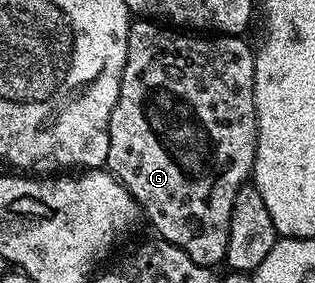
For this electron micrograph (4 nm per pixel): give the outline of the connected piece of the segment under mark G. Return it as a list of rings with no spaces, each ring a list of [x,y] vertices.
[[[136,19],[128,27],[128,54],[126,67],[122,71],[122,83],[118,91],[118,103],[114,103],[110,115],[110,151],[107,172],[113,173],[130,191],[130,195],[140,204],[141,214],[157,229],[159,240],[168,241],[174,247],[186,251],[190,259],[199,265],[216,267],[226,255],[230,235],[230,211],[234,207],[234,195],[252,177],[252,165],[256,162],[256,100],[254,99],[254,75],[256,59],[254,49],[244,42],[240,35],[189,35],[172,27],[165,27],[151,19]]]

